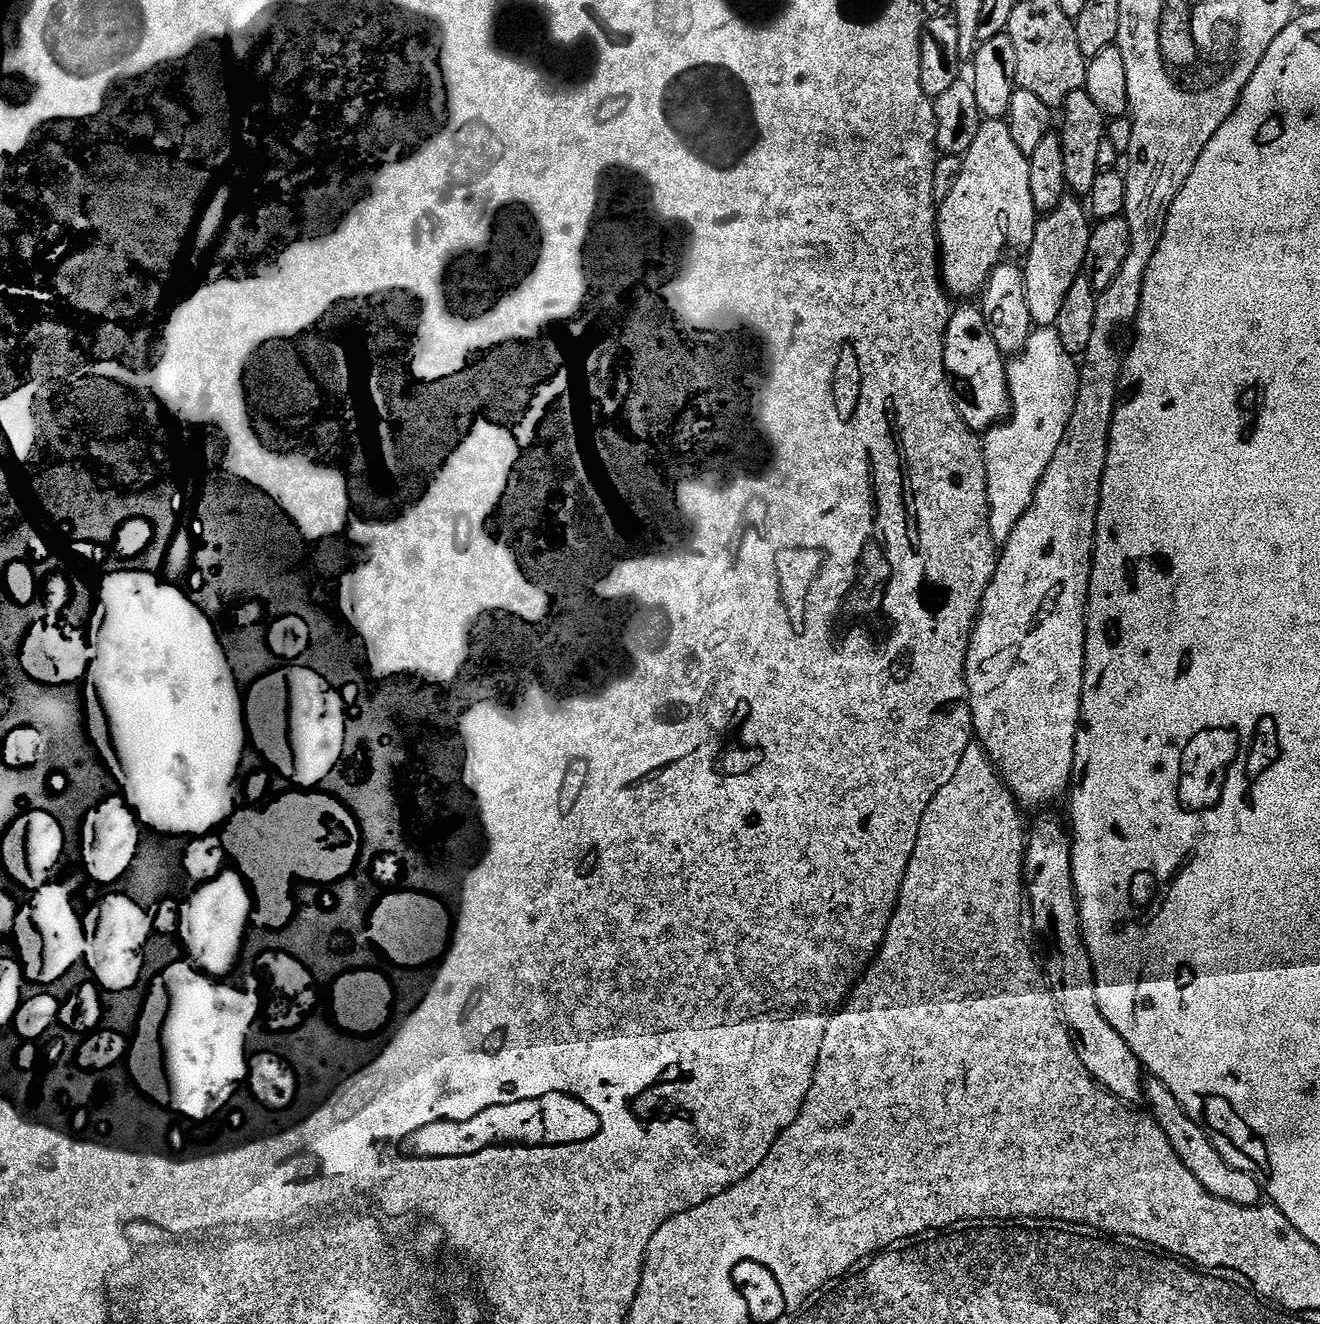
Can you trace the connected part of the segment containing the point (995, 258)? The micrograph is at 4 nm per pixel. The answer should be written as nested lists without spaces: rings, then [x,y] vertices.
[[[985,119],[978,137],[962,158],[962,168],[945,200],[939,203],[936,214],[936,234],[940,237],[942,257],[942,283],[953,297],[976,296],[983,293],[990,274],[1005,259],[1008,244],[1026,250],[1034,242],[1038,213],[1030,189],[1030,160],[1013,140],[1007,121]]]

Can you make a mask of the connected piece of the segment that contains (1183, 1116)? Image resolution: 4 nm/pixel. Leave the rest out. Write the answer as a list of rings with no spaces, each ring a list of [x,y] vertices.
[[[1155,1078],[1145,1079],[1143,1099],[1148,1100],[1147,1111],[1162,1130],[1162,1134],[1166,1134],[1169,1148],[1174,1150],[1174,1154],[1178,1154],[1182,1166],[1186,1166],[1186,1170],[1190,1170],[1190,1174],[1194,1174],[1194,1178],[1198,1178],[1198,1182],[1202,1182],[1202,1186],[1206,1186],[1206,1190],[1214,1194],[1214,1198],[1234,1202],[1234,1206],[1256,1206],[1261,1203],[1260,1183],[1250,1174],[1230,1166],[1230,1162],[1226,1162],[1226,1158],[1218,1154],[1207,1132],[1199,1124],[1194,1123],[1190,1114],[1186,1114],[1182,1102],[1178,1102],[1178,1098],[1170,1094],[1170,1090],[1162,1081]]]

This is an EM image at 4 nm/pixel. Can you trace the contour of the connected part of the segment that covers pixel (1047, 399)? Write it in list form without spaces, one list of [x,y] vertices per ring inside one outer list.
[[[1055,327],[1033,330],[1026,346],[1021,350],[1020,355],[1007,365],[1007,370],[1010,415],[996,427],[988,429],[982,440],[984,465],[988,479],[990,534],[1000,546],[1003,546],[1010,538],[1010,534],[1014,530],[1014,526],[1018,526],[1022,514],[1026,514],[1036,493],[1038,482],[1042,478],[1042,474],[1046,474],[1046,466],[1050,466],[1050,458],[1054,458],[1054,450],[1058,450],[1058,446],[1066,434],[1066,426],[1070,426],[1070,418],[1074,414],[1074,406],[1078,402],[1078,390],[1080,389],[1080,370],[1077,357],[1067,352]]]

